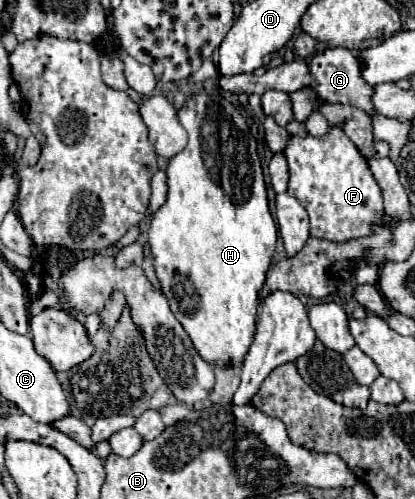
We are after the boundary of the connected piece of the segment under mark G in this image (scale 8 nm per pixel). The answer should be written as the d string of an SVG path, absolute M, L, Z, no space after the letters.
M326 47L324 51L318 51L308 59L308 69L314 77L314 91L318 93L318 97L322 101L344 103L344 105L348 103L348 105L364 109L366 113L378 115L378 111L372 105L374 87L362 79L360 63L350 49L346 49L346 47Z

